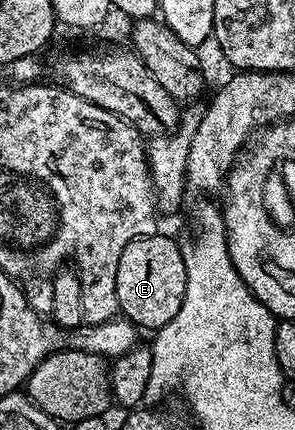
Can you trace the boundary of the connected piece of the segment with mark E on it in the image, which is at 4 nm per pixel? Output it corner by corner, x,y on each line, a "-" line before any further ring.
164,234
143,236
125,246
117,264
119,311
140,329
158,330
173,322
185,298
185,258
182,247

